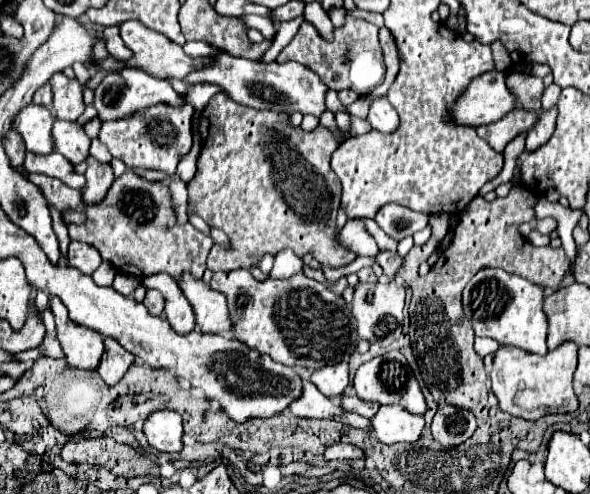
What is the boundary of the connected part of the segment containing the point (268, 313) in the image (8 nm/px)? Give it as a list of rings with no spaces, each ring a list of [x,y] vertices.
[[[244,268],[216,272],[210,288],[228,298],[234,338],[242,340],[250,348],[256,348],[260,354],[268,354],[274,362],[316,370],[344,360],[344,356],[356,348],[358,334],[350,306],[342,296],[302,272],[288,280],[268,278],[266,282],[258,282]]]

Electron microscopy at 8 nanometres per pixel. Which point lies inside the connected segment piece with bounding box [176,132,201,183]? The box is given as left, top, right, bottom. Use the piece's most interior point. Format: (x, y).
(187, 166)

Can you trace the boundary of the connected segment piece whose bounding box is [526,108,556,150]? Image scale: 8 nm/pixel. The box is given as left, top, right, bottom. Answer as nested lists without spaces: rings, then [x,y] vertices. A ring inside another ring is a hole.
[[[550,108],[550,110],[540,110],[536,112],[538,114],[538,124],[534,124],[530,130],[528,130],[528,138],[526,138],[526,150],[536,150],[538,146],[542,146],[552,130],[554,130],[554,120],[556,120],[556,108]]]

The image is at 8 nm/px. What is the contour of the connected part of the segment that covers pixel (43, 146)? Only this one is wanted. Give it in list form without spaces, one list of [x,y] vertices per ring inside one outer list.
[[[30,104],[20,110],[20,114],[12,120],[12,130],[18,132],[26,144],[28,152],[34,154],[50,154],[52,152],[52,128],[54,116],[46,106]]]

